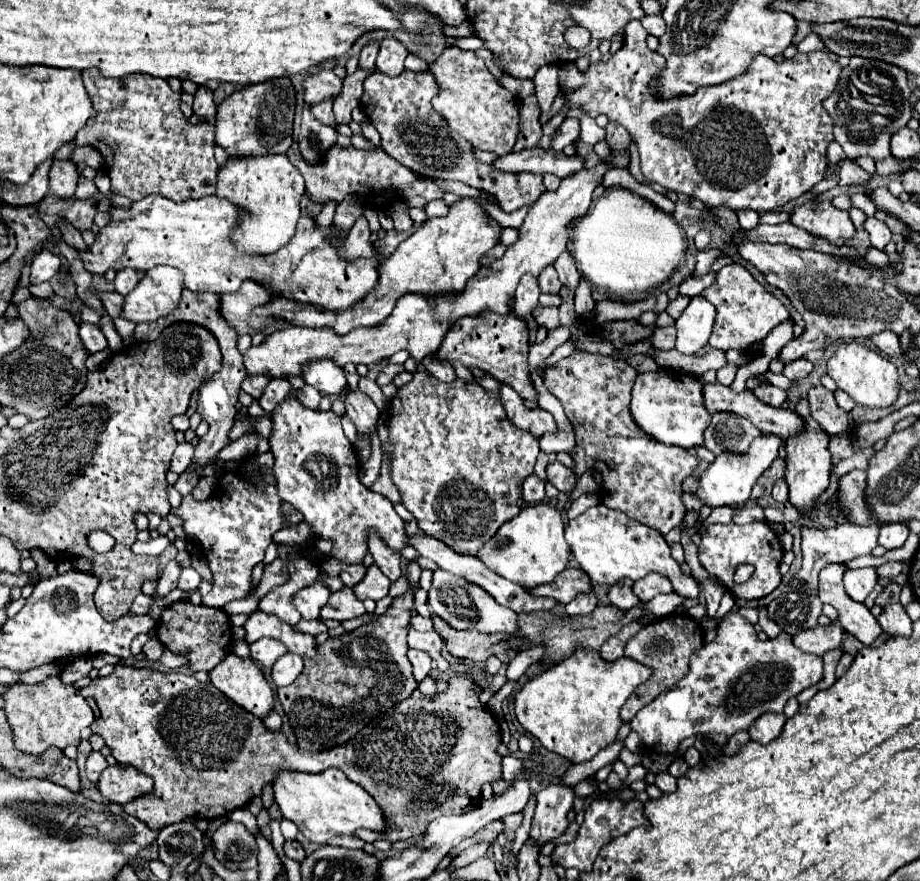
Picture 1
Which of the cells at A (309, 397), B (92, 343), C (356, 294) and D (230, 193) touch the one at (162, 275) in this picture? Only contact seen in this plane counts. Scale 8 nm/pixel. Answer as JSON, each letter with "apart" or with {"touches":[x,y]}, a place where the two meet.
{"A":"apart","B":"apart","C":{"touches":[171,266]},"D":"apart"}

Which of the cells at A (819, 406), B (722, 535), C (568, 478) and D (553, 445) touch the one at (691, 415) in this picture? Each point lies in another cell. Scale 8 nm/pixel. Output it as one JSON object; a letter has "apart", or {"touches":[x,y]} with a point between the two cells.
{"A":"apart","B":"apart","C":"apart","D":"apart"}

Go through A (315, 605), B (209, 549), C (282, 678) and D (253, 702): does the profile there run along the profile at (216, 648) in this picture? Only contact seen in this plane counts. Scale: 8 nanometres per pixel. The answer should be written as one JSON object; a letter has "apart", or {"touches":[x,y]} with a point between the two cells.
{"A":"apart","B":{"touches":[211,606]},"C":"apart","D":{"touches":[219,662]}}

